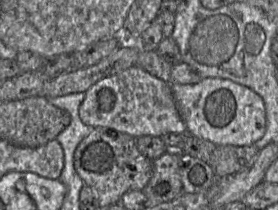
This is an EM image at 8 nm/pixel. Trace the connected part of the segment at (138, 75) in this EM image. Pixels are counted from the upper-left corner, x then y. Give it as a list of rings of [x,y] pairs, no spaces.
[[[138,65],[97,81],[86,92],[79,107],[81,121],[92,127],[108,127],[140,136],[162,136],[166,133],[185,134],[187,127],[177,109],[172,83],[165,82]]]

